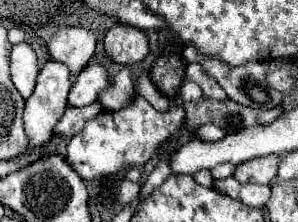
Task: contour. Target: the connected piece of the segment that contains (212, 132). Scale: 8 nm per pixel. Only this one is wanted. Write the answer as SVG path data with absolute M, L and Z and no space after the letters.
M206 123L196 133L200 133L200 137L204 137L204 139L222 139L224 137L224 129L214 123Z

